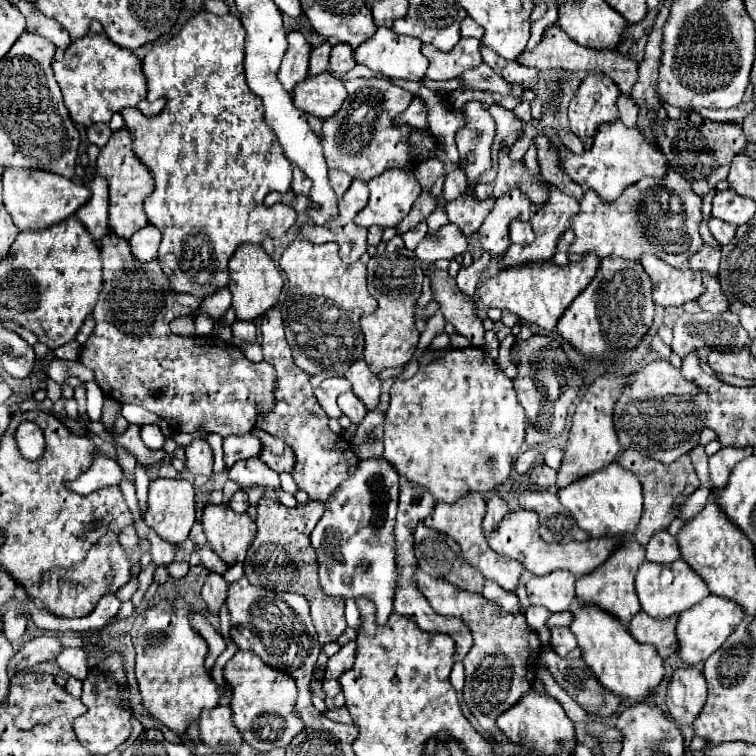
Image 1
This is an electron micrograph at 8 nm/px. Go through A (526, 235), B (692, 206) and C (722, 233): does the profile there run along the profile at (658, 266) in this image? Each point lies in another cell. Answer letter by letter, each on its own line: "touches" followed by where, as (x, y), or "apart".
A: apart
B: touches (662, 260)
C: apart

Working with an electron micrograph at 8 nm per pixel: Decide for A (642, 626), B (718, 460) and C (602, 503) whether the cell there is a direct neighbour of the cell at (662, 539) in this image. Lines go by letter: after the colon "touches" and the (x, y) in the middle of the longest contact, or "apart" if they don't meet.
A: apart
B: apart
C: apart

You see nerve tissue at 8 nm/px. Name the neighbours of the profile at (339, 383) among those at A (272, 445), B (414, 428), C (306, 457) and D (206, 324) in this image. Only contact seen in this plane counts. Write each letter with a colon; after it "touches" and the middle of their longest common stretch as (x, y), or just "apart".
A: apart
B: apart
C: touches (321, 405)
D: apart

